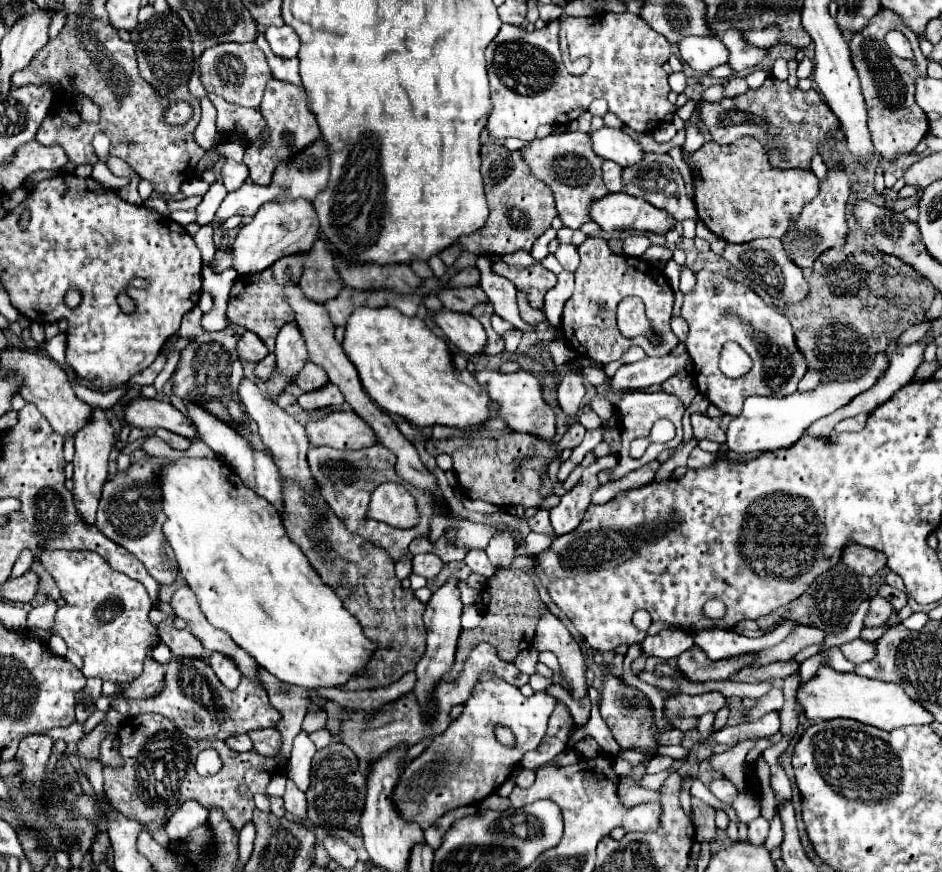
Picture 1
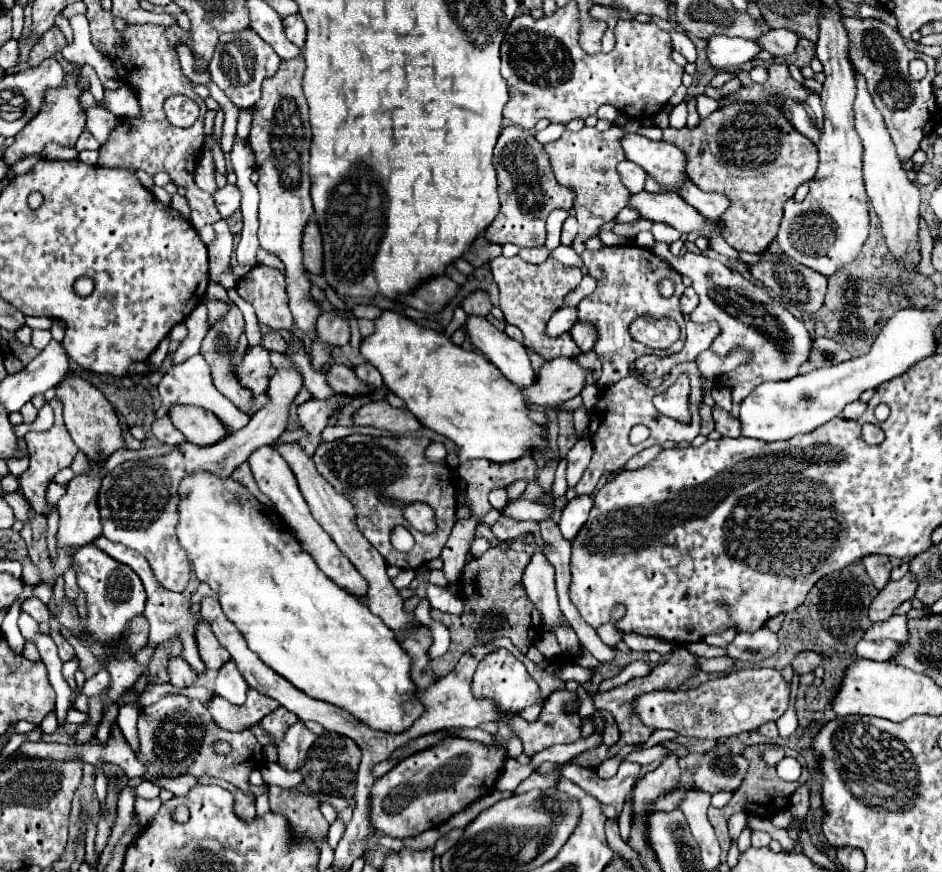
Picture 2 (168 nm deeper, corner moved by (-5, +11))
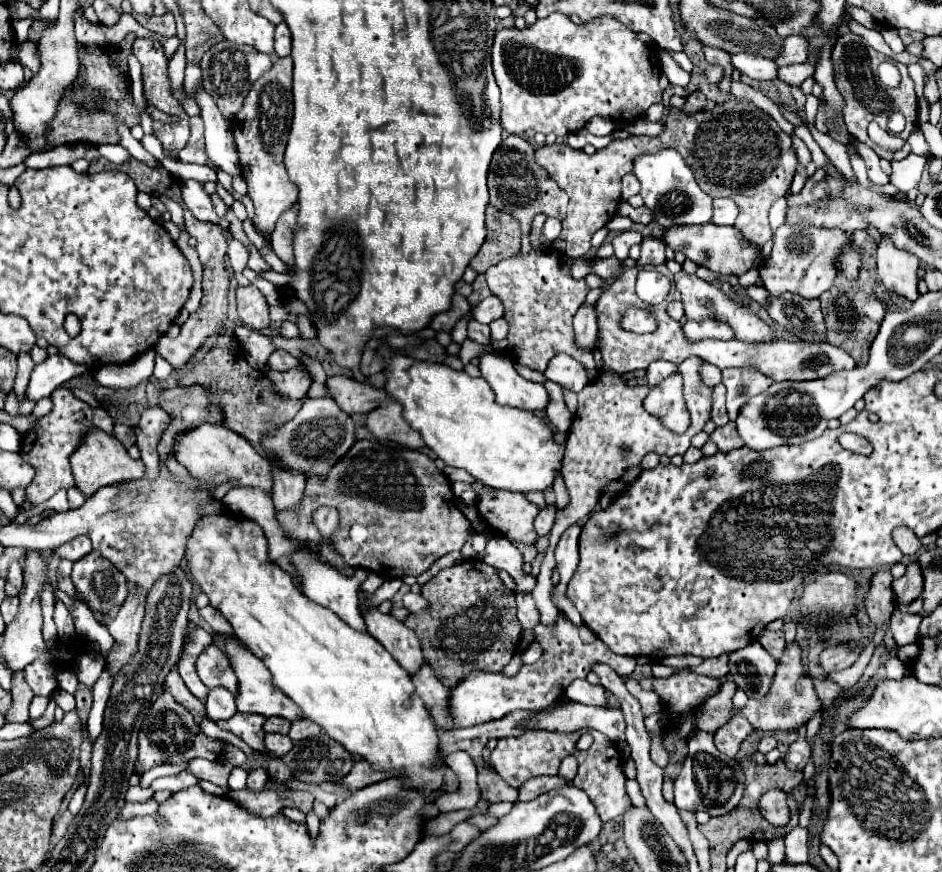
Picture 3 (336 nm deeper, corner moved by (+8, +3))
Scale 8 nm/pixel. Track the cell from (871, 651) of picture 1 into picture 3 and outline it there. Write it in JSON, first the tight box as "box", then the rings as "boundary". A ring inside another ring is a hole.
{"box":[891,612,923,646],"boundary":[[[895,612],[891,616],[891,632],[893,632],[895,642],[899,646],[915,644],[917,642],[917,634],[919,634],[921,620],[923,620],[923,614],[903,614],[903,612]]]}

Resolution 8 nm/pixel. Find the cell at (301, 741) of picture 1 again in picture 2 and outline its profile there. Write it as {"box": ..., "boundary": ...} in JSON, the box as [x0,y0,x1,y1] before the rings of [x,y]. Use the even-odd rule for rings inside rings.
{"box":[261,763,303,789],"boundary":[[[267,763],[261,768],[261,774],[268,786],[277,785],[287,789],[294,788],[303,782],[300,772],[286,772],[278,763]]]}

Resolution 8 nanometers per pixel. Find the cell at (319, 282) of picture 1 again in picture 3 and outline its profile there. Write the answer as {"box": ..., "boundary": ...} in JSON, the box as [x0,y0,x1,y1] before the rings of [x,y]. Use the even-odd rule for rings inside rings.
{"box":[271,204,299,268],"boundary":[[[293,204],[293,208],[289,208],[287,212],[283,212],[283,216],[277,220],[273,232],[271,232],[271,246],[275,250],[275,254],[293,268],[293,246],[291,246],[291,236],[293,236],[293,226],[297,222],[297,212],[299,206]]]}

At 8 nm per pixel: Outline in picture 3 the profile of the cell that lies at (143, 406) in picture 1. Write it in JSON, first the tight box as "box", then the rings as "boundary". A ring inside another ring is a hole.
{"box":[175,424,273,492],"boundary":[[[201,424],[199,428],[177,436],[175,456],[179,464],[183,464],[191,472],[191,476],[207,480],[213,486],[231,482],[233,486],[255,486],[265,492],[271,492],[273,478],[271,478],[271,464],[267,462],[267,458],[257,454],[243,436],[237,436],[225,426]]]}

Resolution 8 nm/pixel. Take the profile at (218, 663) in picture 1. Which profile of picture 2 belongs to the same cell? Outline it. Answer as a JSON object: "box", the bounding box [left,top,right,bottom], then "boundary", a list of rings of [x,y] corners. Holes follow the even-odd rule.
{"box":[216,660,248,704],"boundary":[[[228,660],[226,664],[222,664],[216,676],[216,694],[220,694],[232,704],[244,704],[246,690],[248,690],[248,684],[242,680],[234,660]]]}

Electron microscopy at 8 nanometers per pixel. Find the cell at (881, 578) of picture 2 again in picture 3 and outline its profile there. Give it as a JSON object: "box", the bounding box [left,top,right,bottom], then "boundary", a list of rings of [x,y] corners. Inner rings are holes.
{"box":[865,568,897,652],"boundary":[[[889,568],[879,570],[873,576],[869,594],[865,598],[865,606],[867,606],[867,614],[869,614],[871,622],[883,630],[881,644],[883,644],[885,652],[893,652],[893,648],[895,648],[895,640],[893,640],[891,630],[889,630],[889,616],[893,616],[893,612],[897,610],[891,582],[893,582],[893,576],[891,576]]]}

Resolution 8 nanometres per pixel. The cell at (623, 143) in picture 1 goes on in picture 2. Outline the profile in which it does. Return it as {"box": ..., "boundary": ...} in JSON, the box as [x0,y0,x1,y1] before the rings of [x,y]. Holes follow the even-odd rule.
{"box":[620,132,686,188],"boundary":[[[626,132],[620,140],[626,158],[642,166],[658,184],[678,188],[686,182],[686,156],[670,142],[654,142],[636,132]]]}

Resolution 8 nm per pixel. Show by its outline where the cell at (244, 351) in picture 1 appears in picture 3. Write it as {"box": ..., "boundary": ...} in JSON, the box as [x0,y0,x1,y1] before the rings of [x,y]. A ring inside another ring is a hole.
{"box":[267,350,301,372],"boundary":[[[275,350],[275,352],[269,356],[267,366],[273,368],[273,370],[279,370],[279,372],[285,372],[285,370],[291,370],[291,368],[301,366],[301,360],[293,358],[293,356],[287,354],[285,350]]]}

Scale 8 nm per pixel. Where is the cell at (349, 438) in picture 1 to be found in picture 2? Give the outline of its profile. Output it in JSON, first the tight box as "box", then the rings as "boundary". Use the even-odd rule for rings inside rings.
{"box":[352,400,422,434],"boundary":[[[372,400],[362,404],[352,414],[354,426],[372,426],[378,430],[388,430],[392,434],[410,434],[420,430],[422,424],[408,410],[392,408],[386,400]]]}

